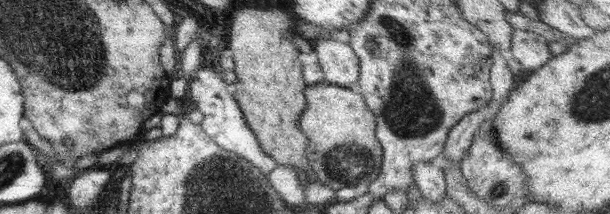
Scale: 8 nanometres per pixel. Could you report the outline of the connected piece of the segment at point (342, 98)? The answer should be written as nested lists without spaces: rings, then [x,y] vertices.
[[[328,82],[307,86],[304,89],[304,96],[308,103],[306,109],[299,115],[297,125],[309,141],[306,157],[312,172],[324,185],[335,190],[341,187],[352,187],[360,192],[366,190],[367,185],[381,173],[383,160],[383,149],[375,134],[374,112],[368,109],[364,97],[358,90],[344,89]]]

